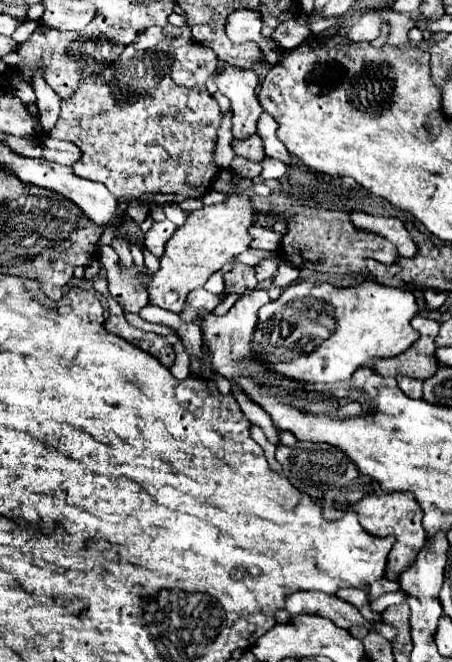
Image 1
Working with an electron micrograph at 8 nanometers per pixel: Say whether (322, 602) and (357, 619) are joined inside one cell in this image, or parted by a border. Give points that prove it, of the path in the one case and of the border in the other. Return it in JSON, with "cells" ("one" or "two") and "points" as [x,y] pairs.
{"cells":"one","points":[[340,606]]}

